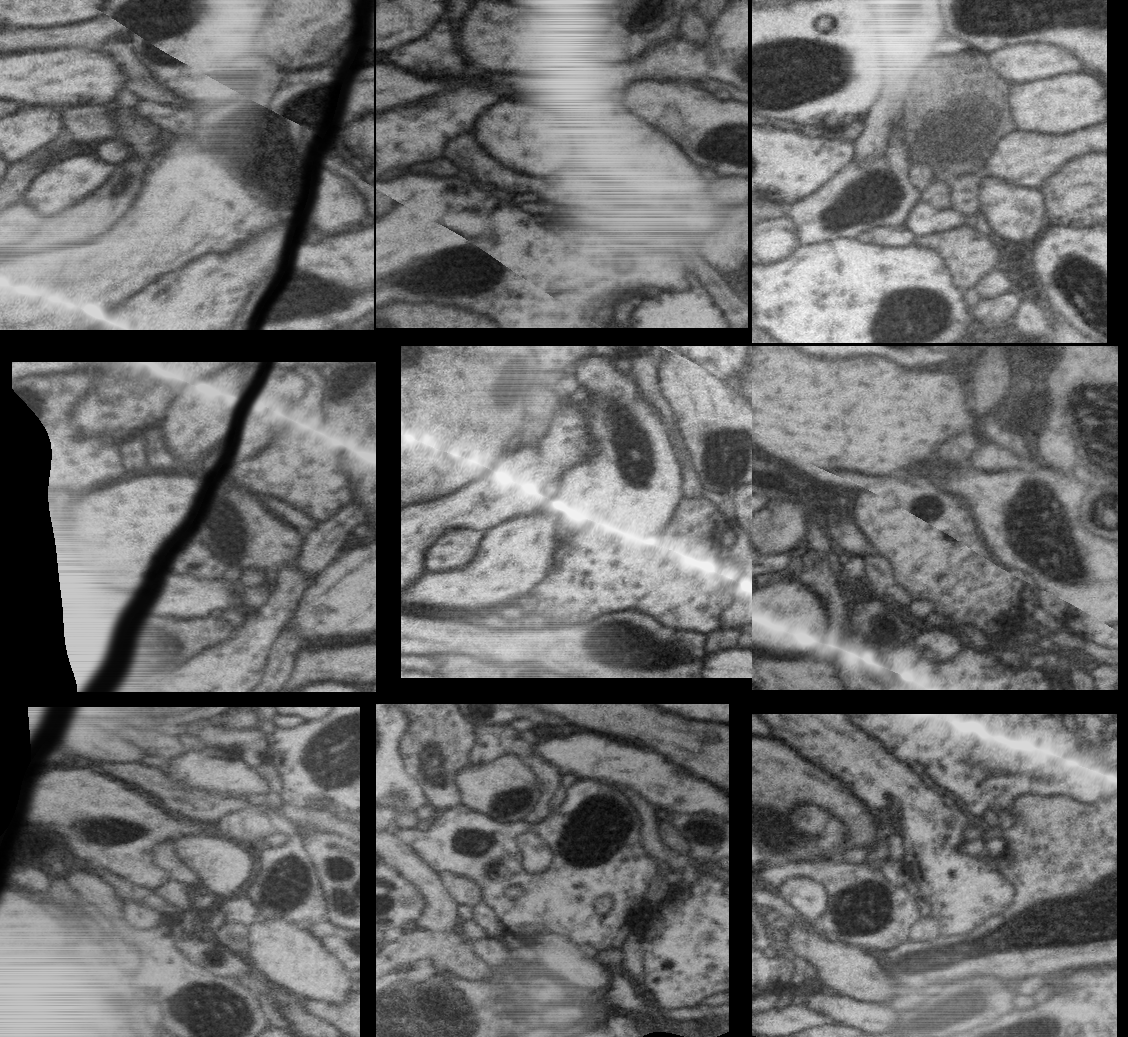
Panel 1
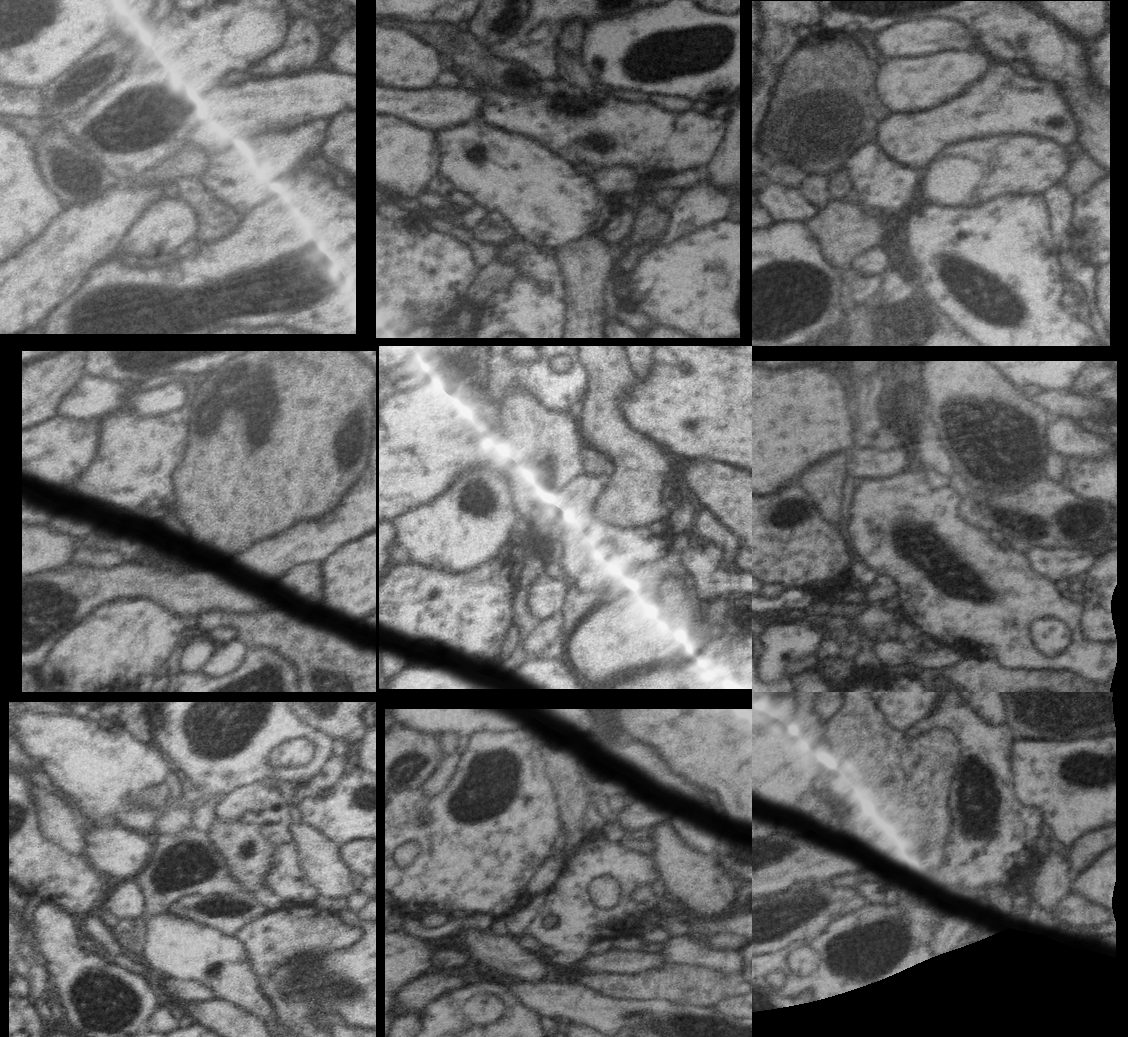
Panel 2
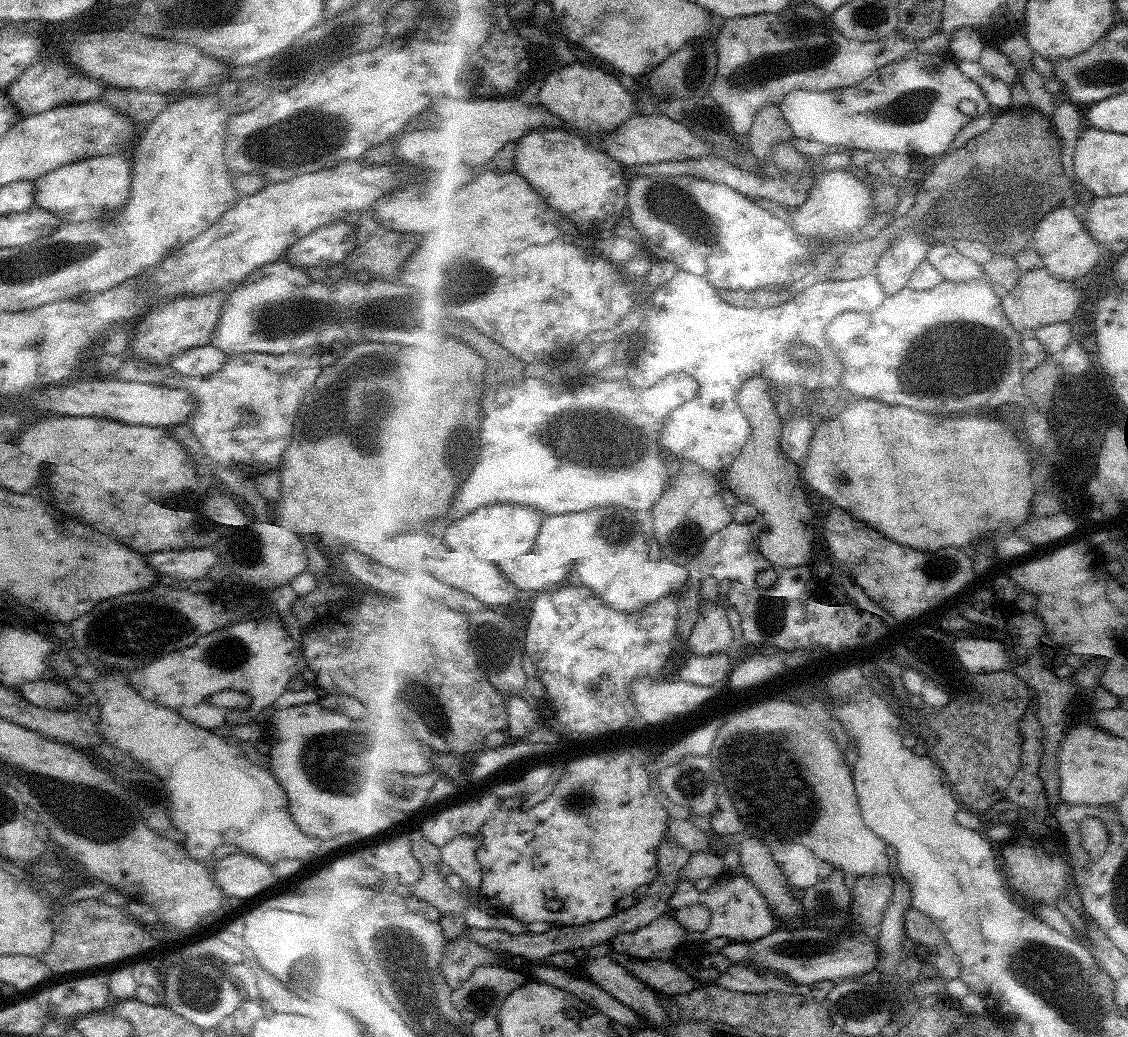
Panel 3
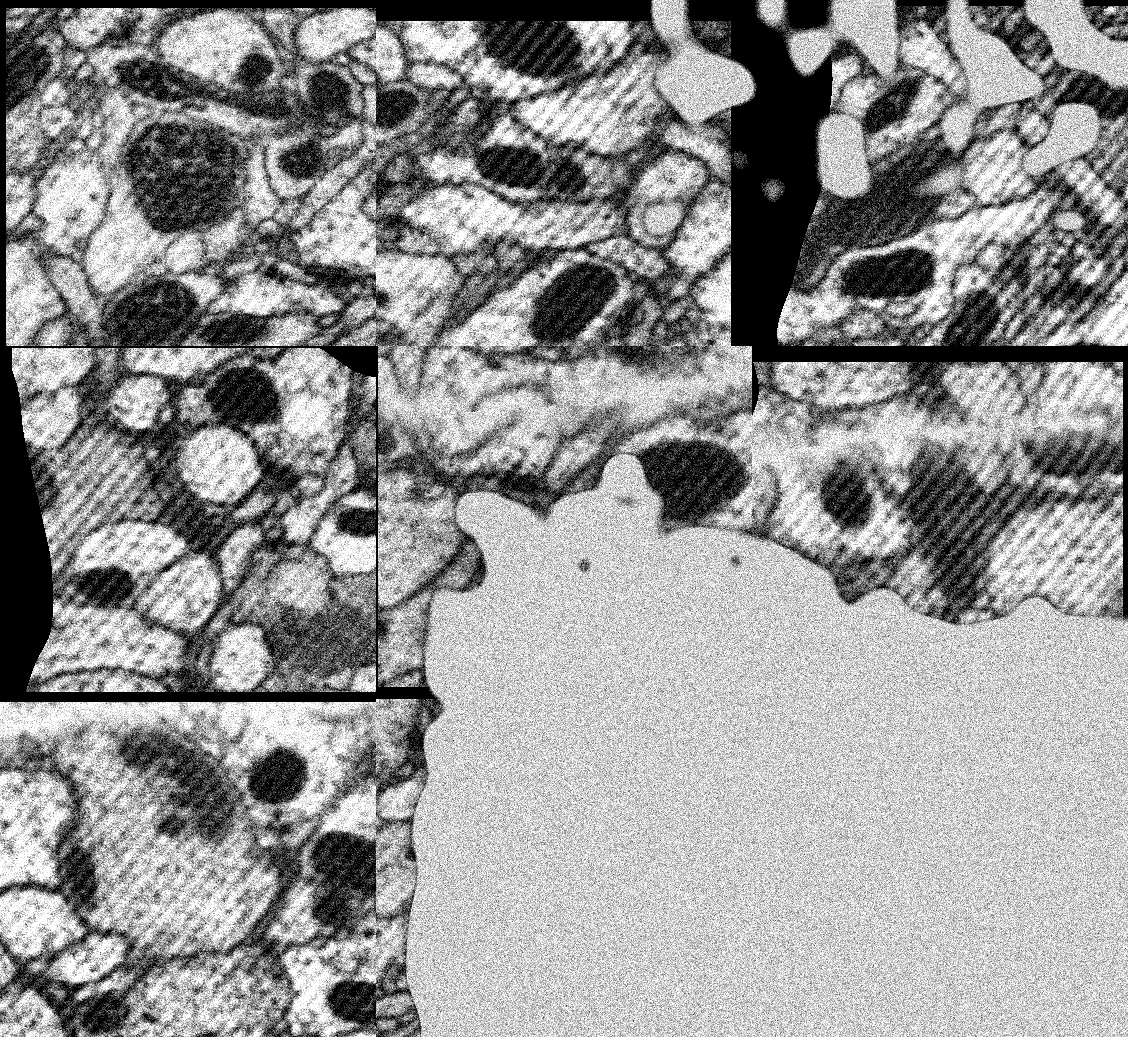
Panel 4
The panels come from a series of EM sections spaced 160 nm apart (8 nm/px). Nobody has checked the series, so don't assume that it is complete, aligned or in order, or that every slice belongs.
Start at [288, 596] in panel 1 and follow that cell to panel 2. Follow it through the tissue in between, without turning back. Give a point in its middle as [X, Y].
[117, 643]

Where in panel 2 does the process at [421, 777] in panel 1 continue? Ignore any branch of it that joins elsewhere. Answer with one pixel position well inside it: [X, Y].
[343, 676]

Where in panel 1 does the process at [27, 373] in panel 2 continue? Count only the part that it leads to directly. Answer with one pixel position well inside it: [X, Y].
[198, 421]

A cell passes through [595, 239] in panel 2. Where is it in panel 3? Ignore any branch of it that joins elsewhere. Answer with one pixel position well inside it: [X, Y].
[764, 476]

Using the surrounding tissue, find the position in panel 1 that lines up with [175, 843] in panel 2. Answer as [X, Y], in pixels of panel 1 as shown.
[287, 870]

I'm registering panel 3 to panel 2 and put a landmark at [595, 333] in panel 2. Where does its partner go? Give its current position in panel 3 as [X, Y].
[764, 384]

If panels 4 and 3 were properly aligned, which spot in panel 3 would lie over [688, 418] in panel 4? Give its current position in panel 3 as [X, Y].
[593, 375]

